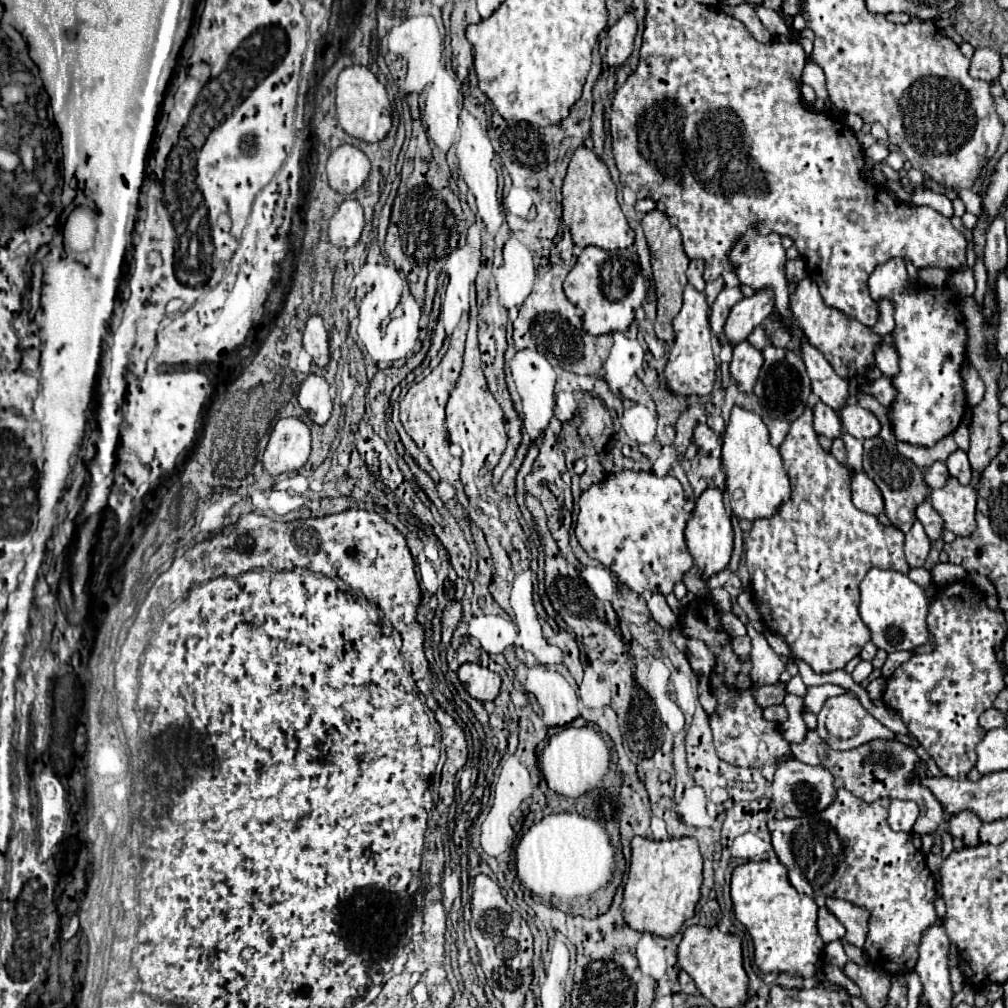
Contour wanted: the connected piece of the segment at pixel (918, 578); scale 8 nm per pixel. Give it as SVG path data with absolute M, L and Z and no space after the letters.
M915 567L915 569L911 569L911 571L909 571L909 577L911 577L917 585L921 585L921 587L925 587L925 585L929 585L929 583L931 583L929 571L927 571L927 569L923 569L923 567Z

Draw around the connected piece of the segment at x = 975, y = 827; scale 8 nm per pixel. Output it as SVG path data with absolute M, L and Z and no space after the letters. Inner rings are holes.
M961 811L949 819L949 831L953 837L961 837L963 843L969 847L969 845L979 843L977 831L979 831L981 823L983 821L973 811Z

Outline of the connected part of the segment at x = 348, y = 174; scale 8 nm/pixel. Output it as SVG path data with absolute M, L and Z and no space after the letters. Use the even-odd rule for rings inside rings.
M353 145L337 147L327 161L329 185L341 195L353 195L367 181L369 171L369 159Z

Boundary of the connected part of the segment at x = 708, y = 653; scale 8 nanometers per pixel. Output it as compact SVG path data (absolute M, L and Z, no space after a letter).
M687 639L687 659L693 671L709 675L715 667L715 653L701 639Z

